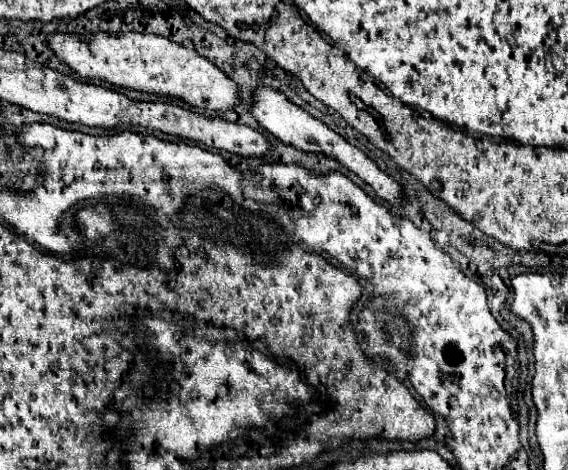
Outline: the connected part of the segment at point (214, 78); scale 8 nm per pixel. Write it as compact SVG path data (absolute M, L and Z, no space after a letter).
M97 32L89 40L77 34L53 34L49 38L49 48L77 74L107 80L113 86L173 96L199 110L213 112L233 110L239 102L237 84L221 68L199 56L193 48L175 44L157 34L127 32L121 36L109 36L105 32Z

